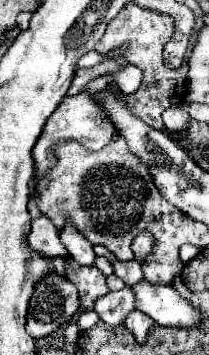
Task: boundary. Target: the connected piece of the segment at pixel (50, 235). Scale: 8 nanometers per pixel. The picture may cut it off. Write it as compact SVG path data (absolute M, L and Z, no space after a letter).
M46 216L32 220L32 230L26 240L32 250L36 250L38 254L46 254L46 258L56 258L56 256L68 258L68 250L64 250L56 226Z

